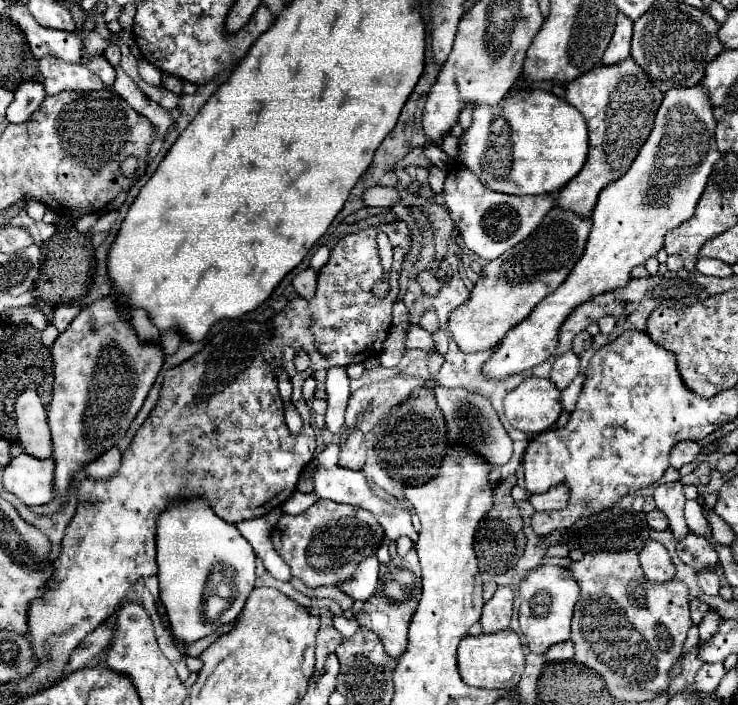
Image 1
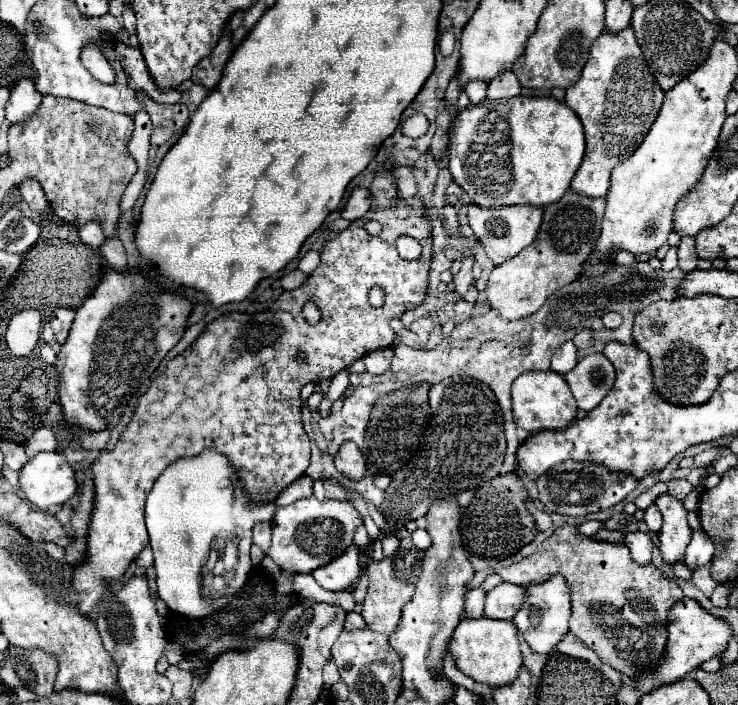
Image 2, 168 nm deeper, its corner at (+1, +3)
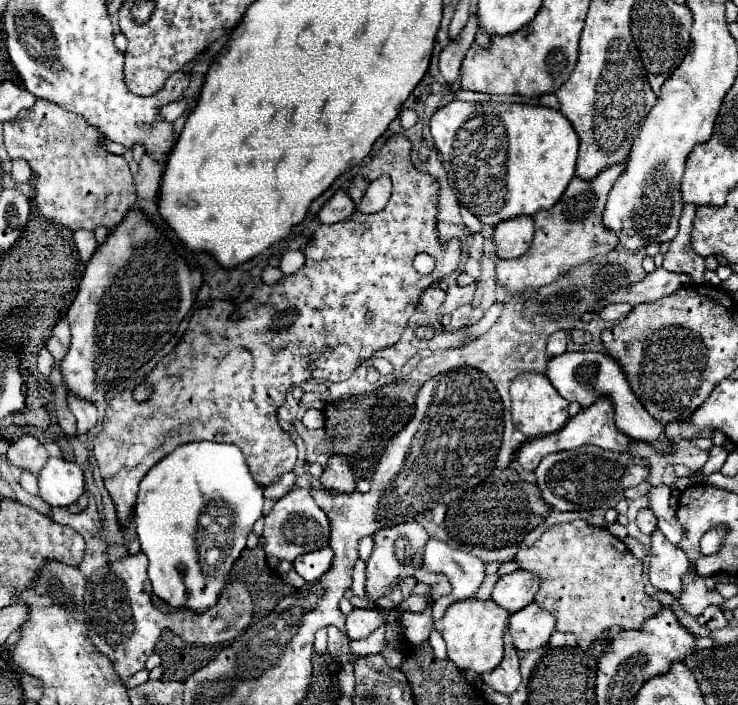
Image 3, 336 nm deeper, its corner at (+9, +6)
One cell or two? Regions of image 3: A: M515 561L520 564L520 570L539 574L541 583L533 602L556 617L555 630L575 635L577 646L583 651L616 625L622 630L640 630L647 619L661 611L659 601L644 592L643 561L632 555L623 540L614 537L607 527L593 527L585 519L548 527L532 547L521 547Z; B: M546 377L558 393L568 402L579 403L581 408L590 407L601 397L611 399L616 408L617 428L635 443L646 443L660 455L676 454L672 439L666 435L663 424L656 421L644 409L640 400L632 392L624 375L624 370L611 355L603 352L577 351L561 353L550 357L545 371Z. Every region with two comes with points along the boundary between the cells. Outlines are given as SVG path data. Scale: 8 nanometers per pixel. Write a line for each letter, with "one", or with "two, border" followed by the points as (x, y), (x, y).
A: one
B: one

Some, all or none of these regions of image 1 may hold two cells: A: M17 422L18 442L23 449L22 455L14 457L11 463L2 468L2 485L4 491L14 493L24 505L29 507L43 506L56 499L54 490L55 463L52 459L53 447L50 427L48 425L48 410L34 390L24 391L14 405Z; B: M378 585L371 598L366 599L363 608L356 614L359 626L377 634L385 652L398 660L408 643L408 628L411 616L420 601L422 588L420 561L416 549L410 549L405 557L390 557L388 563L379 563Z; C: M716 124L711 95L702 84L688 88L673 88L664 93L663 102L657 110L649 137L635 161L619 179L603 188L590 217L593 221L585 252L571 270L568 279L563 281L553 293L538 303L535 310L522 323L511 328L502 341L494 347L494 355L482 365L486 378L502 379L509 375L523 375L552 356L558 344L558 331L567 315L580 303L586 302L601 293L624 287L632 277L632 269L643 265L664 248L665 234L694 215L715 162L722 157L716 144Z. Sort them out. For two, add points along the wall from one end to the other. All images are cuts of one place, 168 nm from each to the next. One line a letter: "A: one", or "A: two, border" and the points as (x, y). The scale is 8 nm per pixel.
A: two, border (23, 452), (37, 458), (51, 458)
B: one
C: one

